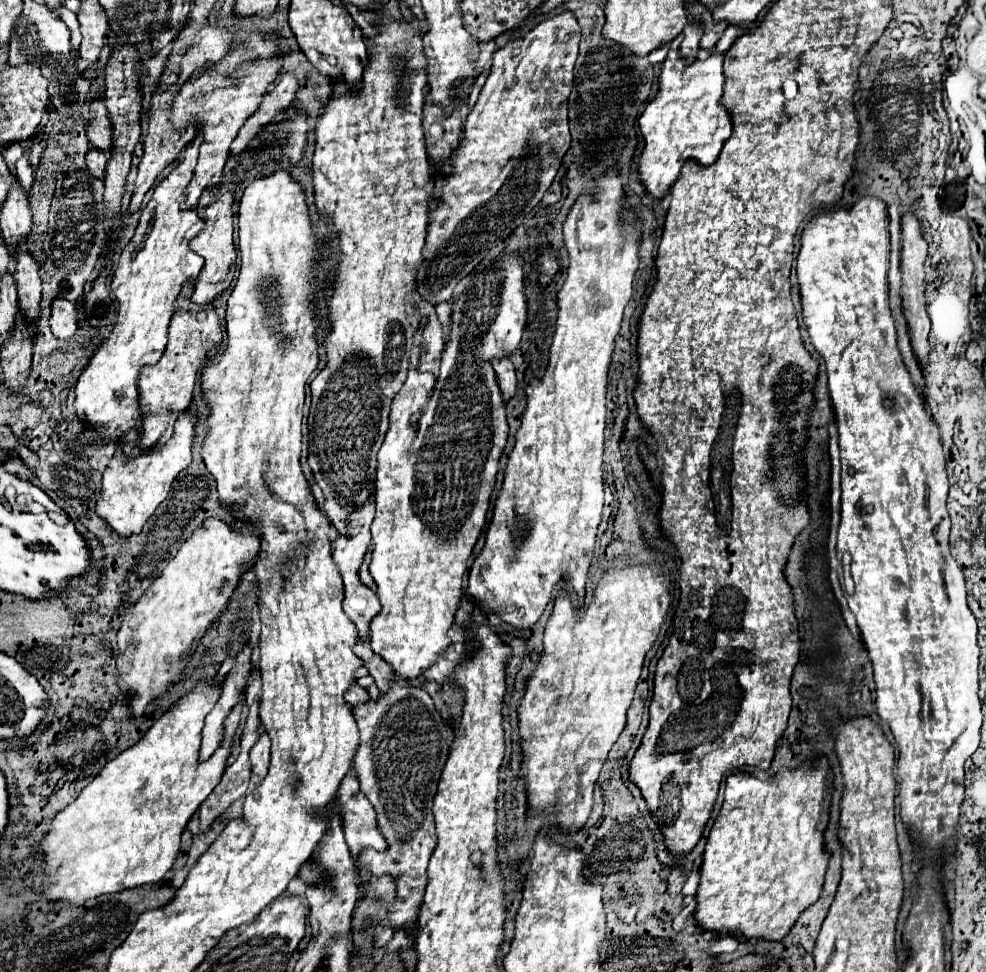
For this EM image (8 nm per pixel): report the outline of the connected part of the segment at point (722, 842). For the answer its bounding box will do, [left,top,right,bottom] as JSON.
[695,757,833,941]

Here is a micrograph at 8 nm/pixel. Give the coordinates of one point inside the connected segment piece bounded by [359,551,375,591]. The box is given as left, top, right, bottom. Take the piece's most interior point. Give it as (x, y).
(364, 575)

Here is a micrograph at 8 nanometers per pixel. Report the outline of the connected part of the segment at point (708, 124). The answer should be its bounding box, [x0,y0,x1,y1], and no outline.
[639,41,731,199]

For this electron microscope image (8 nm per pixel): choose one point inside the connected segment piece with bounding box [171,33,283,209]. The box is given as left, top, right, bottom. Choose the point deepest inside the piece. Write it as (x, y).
(220, 100)

